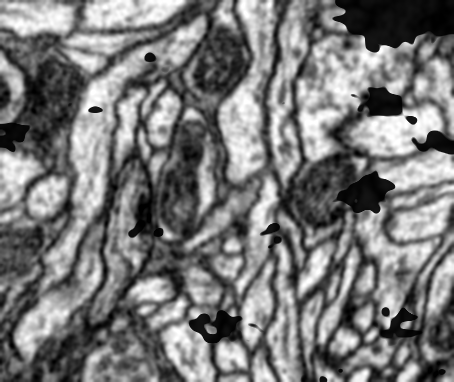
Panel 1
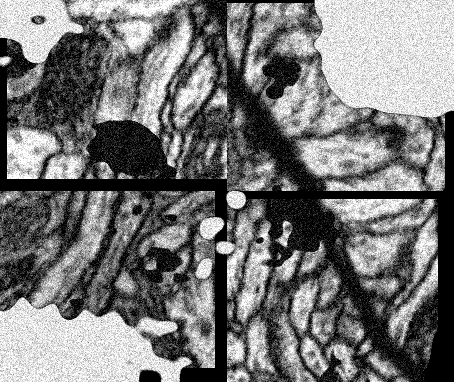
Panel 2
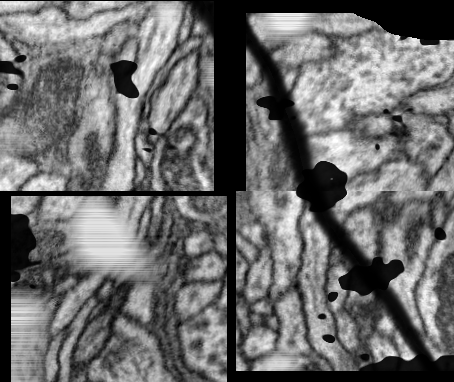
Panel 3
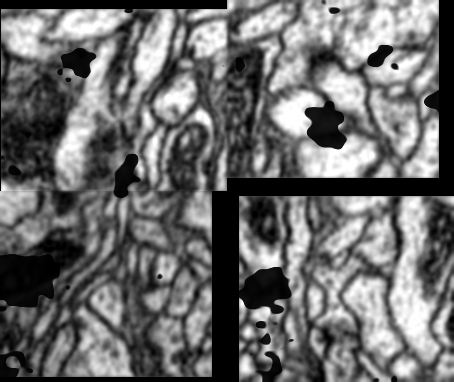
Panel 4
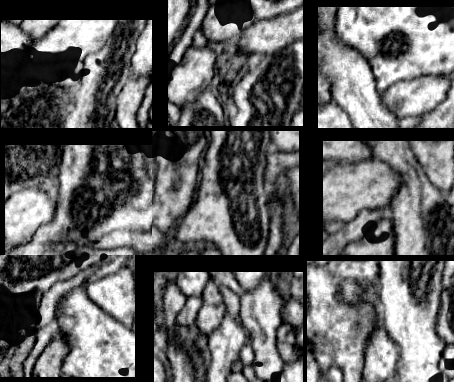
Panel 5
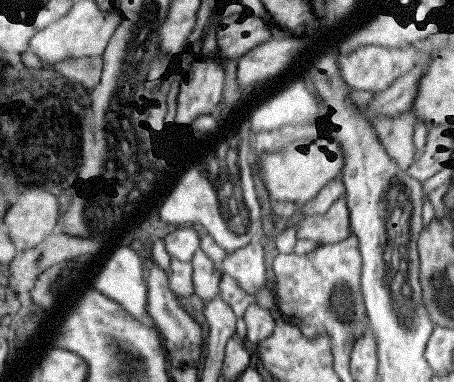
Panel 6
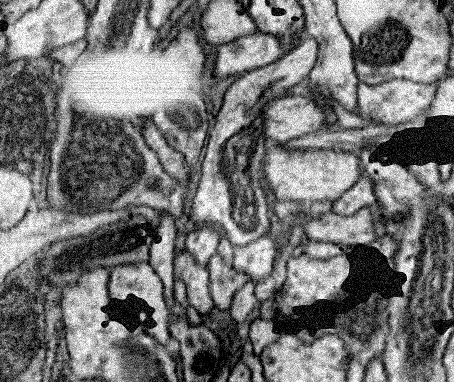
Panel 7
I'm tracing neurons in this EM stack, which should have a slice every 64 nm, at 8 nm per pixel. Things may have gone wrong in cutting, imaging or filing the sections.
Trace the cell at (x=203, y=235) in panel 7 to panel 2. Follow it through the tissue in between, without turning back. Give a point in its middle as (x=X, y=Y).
(x=171, y=237)

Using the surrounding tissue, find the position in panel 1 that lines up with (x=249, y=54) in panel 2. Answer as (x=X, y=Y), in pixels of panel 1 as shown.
(x=279, y=30)

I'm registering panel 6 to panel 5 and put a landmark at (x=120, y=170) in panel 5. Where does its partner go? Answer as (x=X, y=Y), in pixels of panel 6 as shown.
(x=140, y=179)

